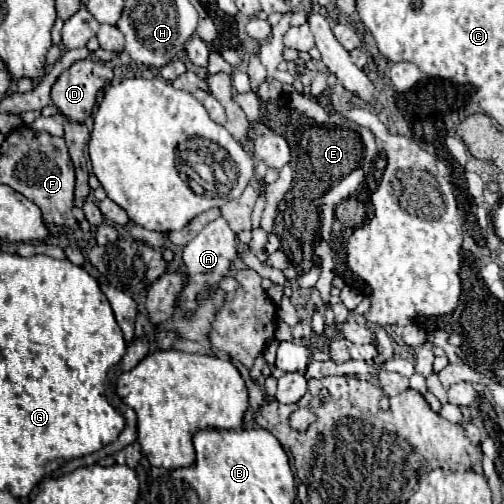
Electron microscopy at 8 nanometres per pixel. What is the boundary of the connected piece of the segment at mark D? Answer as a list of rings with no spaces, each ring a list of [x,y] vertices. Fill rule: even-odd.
[[[97,58],[73,62],[53,84],[51,102],[71,122],[85,122],[91,116],[99,90],[113,82],[113,70]]]

